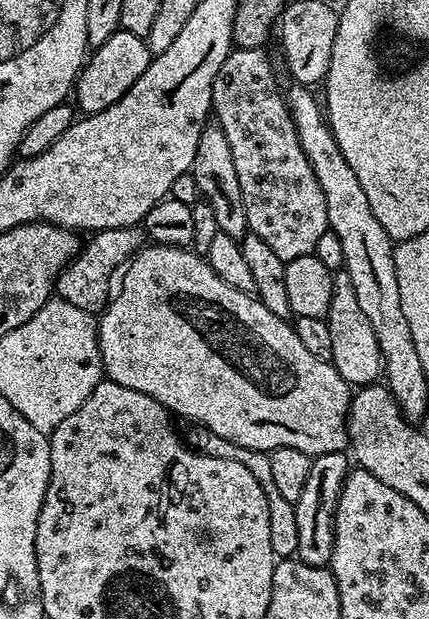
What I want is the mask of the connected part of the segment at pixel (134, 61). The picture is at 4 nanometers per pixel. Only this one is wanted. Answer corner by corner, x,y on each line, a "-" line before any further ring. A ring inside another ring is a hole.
121,29
112,33
108,41
104,41
89,52
86,62
82,64
82,69
78,72
72,92
73,98
75,100
78,98
77,110
86,115
95,115
108,109
108,105
120,101
120,97
124,97
124,93
128,93
132,85
136,85
140,73
148,69
151,58
150,50
143,36

